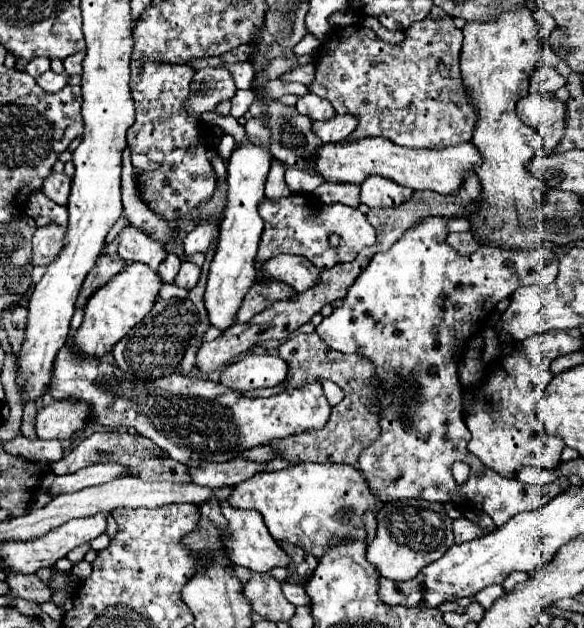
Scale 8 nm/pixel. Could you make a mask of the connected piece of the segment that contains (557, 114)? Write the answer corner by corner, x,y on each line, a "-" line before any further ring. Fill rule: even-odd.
531,93
517,103
517,115
543,137
541,153
549,155
555,151
565,135
567,105
559,101
555,93

